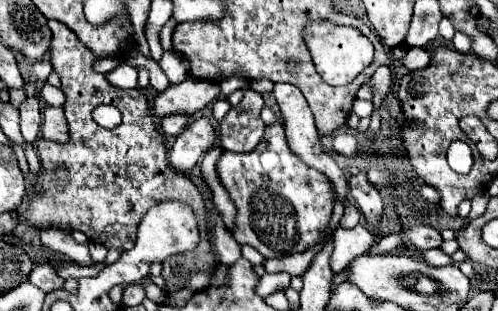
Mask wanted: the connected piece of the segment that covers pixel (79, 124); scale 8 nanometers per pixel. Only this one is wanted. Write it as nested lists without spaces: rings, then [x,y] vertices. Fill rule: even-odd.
[[[47,21],[47,25],[53,33],[49,51],[53,69],[61,75],[61,87],[65,89],[65,95],[69,95],[63,109],[69,121],[71,139],[67,143],[55,143],[47,139],[37,141],[43,171],[37,179],[39,193],[33,193],[29,211],[25,213],[27,221],[37,229],[51,225],[67,229],[69,225],[73,231],[83,231],[93,243],[101,243],[107,249],[121,247],[123,251],[129,251],[135,245],[138,225],[147,209],[163,199],[181,199],[191,205],[199,217],[201,243],[195,251],[173,255],[163,263],[161,275],[165,279],[165,291],[173,293],[187,287],[191,273],[211,273],[217,261],[209,243],[209,219],[203,191],[187,175],[175,171],[167,161],[165,137],[153,123],[145,93],[139,89],[117,89],[109,85],[105,77],[95,73],[91,67],[97,57],[77,39],[77,35],[67,25],[61,21]],[[101,103],[109,103],[121,109],[123,123],[119,127],[103,129],[93,121],[91,111]],[[59,167],[69,171],[69,181],[57,187],[55,169]],[[171,267],[179,267],[181,275],[175,277]]]

